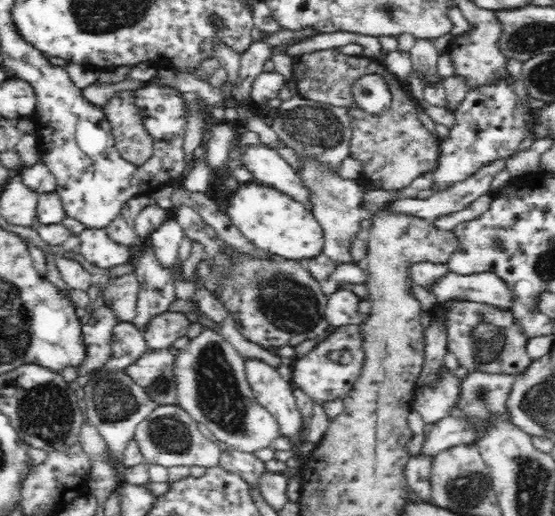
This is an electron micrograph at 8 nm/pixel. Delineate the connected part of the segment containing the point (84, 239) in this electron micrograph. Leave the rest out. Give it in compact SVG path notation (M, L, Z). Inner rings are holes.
M86 226L77 233L81 257L99 267L113 267L125 263L133 255L132 247L117 243L106 227Z

